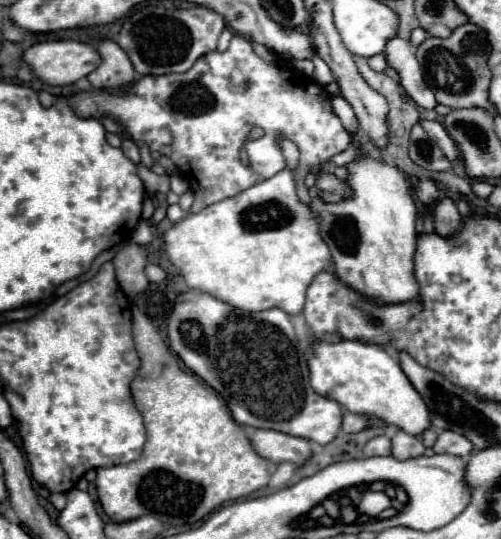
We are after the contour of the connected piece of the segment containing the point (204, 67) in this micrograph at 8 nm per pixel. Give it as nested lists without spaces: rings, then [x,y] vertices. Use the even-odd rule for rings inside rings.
[[[238,33],[230,39],[230,47],[224,53],[210,51],[202,55],[194,67],[182,75],[142,77],[116,95],[106,91],[84,91],[68,99],[80,117],[114,115],[134,139],[170,157],[194,191],[190,213],[198,213],[208,205],[234,197],[284,169],[284,155],[278,147],[278,139],[290,139],[300,149],[296,177],[298,195],[302,201],[308,201],[310,195],[304,185],[308,171],[330,161],[352,143],[350,133],[346,133],[340,117],[332,111],[332,99],[324,87],[308,75],[294,75],[290,69],[264,61],[254,53],[250,41]],[[252,127],[262,127],[264,137],[248,141]],[[242,147],[248,151],[250,167],[240,163]]]

